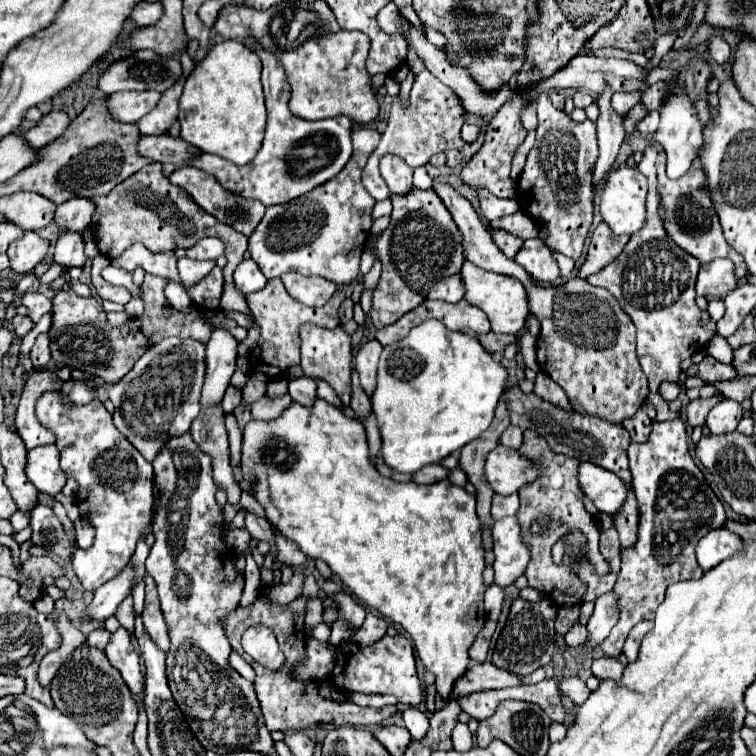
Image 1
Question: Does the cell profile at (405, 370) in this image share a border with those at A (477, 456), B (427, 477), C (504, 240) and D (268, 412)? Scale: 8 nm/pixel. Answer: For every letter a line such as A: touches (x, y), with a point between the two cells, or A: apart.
A: touches (486, 428)
B: touches (426, 466)
C: apart
D: apart

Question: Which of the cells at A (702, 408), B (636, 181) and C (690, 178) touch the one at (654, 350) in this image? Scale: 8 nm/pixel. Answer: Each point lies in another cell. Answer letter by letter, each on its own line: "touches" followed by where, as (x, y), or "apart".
A: apart
B: touches (645, 199)
C: touches (665, 229)

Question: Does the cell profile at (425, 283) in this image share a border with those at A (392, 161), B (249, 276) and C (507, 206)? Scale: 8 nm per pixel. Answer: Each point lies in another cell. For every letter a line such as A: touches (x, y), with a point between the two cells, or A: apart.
A: touches (402, 194)
B: apart
C: apart

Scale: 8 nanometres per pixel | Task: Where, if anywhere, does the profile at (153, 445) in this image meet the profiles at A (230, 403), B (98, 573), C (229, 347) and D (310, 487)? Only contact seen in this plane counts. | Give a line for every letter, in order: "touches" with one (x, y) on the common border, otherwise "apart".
A: apart
B: touches (129, 440)
C: touches (204, 376)
D: touches (193, 419)

